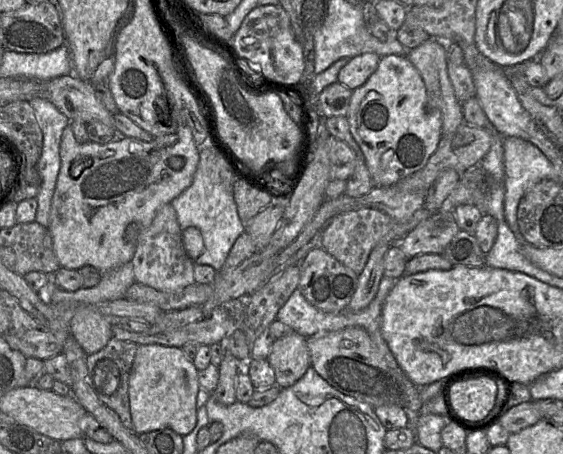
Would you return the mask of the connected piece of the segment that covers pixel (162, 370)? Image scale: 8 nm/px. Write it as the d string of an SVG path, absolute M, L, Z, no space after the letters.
M158 344L139 345L129 375L129 403L134 432L171 429L185 436L196 426L198 370L182 348Z

